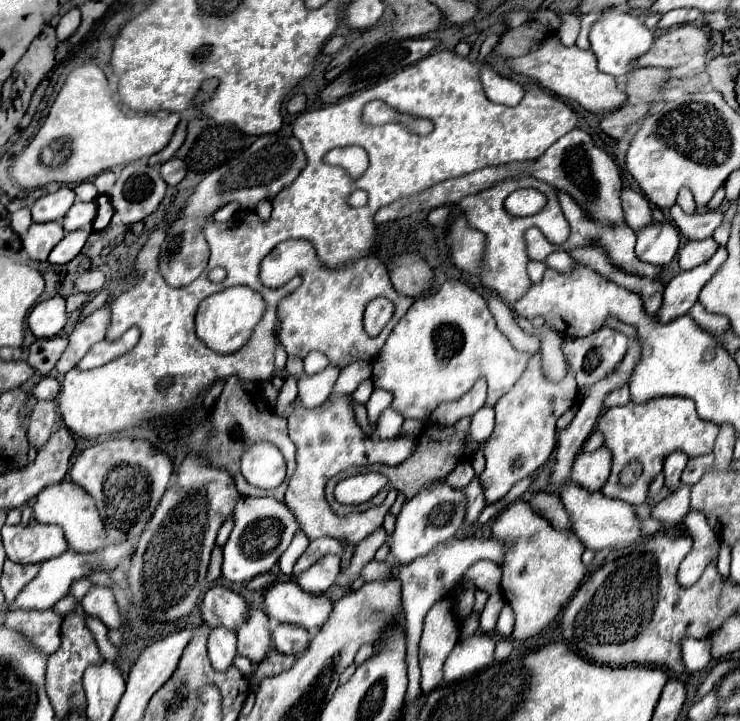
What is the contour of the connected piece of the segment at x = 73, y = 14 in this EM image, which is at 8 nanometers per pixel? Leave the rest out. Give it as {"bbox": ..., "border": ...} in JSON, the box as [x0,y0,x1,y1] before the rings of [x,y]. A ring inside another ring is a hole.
{"bbox":[56,9,80,41],"border":[[[72,9],[60,19],[60,23],[56,27],[56,39],[58,41],[66,41],[70,35],[76,33],[78,27],[80,27],[80,11]]]}

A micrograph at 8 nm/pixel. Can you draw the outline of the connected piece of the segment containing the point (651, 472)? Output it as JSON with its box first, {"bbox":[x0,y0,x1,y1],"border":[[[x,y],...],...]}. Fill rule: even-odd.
{"bbox":[596,397,720,505],"border":[[[658,397],[644,405],[636,405],[630,401],[628,405],[606,409],[596,423],[596,431],[604,435],[604,447],[612,453],[612,473],[602,487],[602,493],[610,499],[622,499],[632,505],[640,505],[648,495],[650,483],[662,471],[664,459],[670,453],[684,451],[688,457],[712,453],[718,429],[720,427],[716,423],[702,421],[696,415],[692,399],[686,397]],[[630,459],[638,459],[644,471],[632,487],[622,487],[618,485],[618,473]]]}

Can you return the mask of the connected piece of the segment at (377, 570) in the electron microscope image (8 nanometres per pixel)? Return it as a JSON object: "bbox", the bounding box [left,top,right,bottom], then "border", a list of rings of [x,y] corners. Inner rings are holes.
{"bbox":[362,561,392,581],"border":[[[370,561],[364,569],[362,569],[362,577],[364,581],[380,581],[380,579],[392,579],[390,575],[390,563],[378,563],[378,561]]]}

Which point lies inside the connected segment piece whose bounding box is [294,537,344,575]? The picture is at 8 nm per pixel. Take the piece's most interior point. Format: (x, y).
(318, 548)

